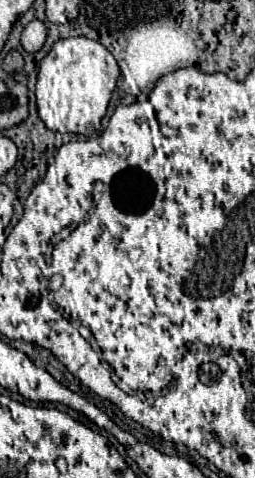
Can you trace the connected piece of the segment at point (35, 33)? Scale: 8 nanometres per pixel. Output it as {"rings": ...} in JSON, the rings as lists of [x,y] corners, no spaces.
{"rings":[[[31,20],[25,28],[23,28],[23,34],[21,34],[21,46],[27,50],[27,52],[37,52],[43,42],[45,42],[45,36],[47,36],[47,28],[41,20]]]}

